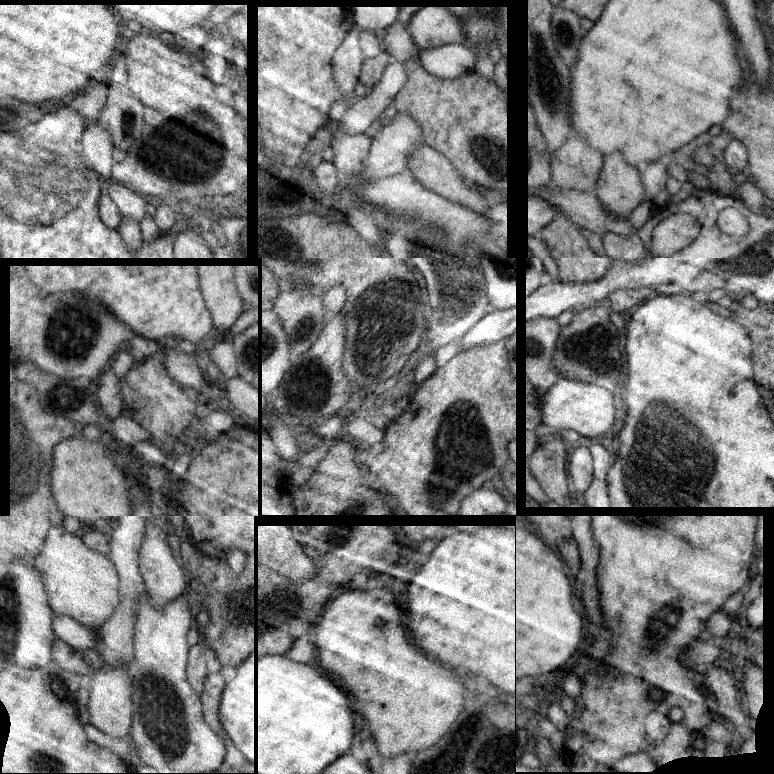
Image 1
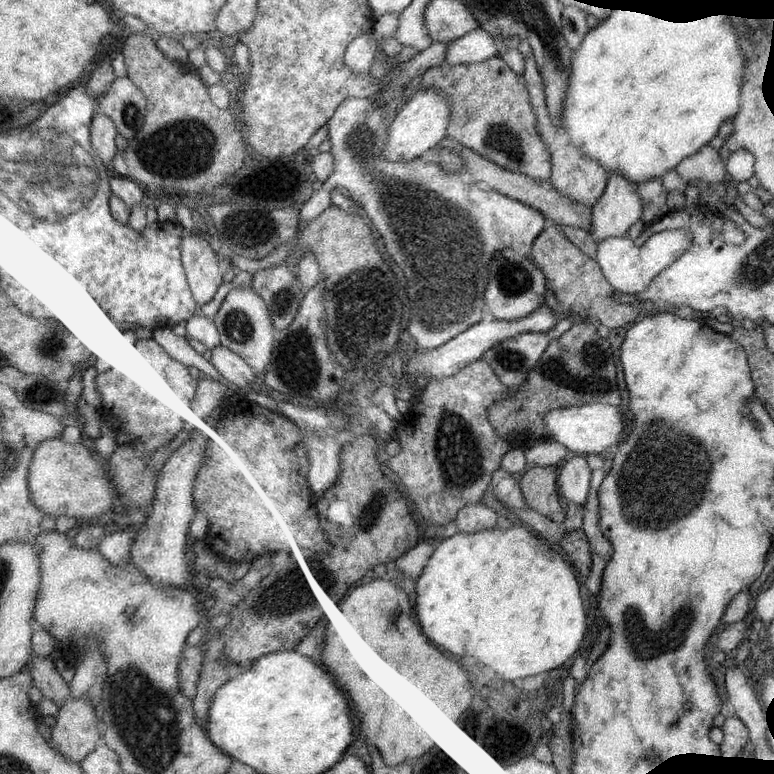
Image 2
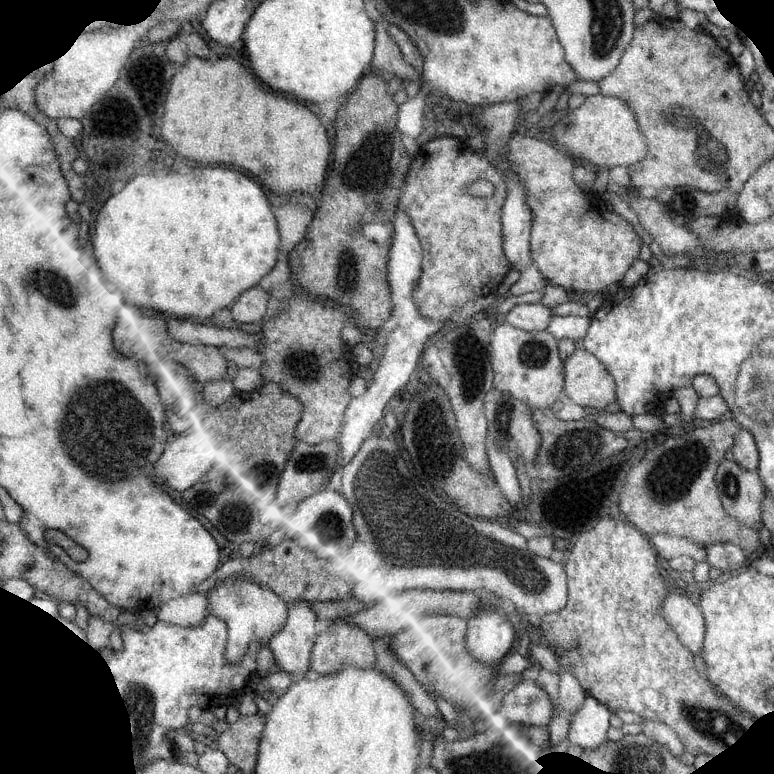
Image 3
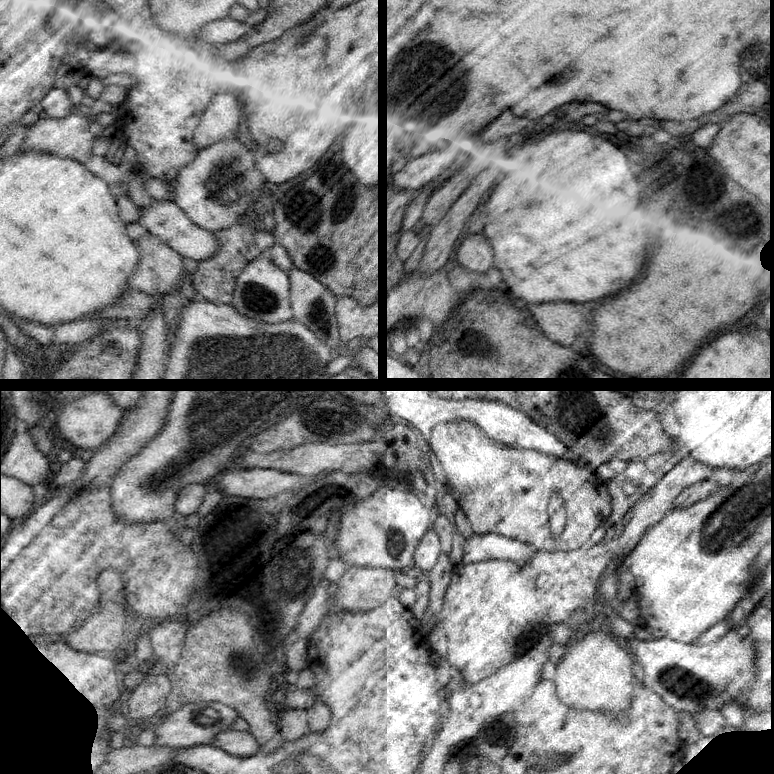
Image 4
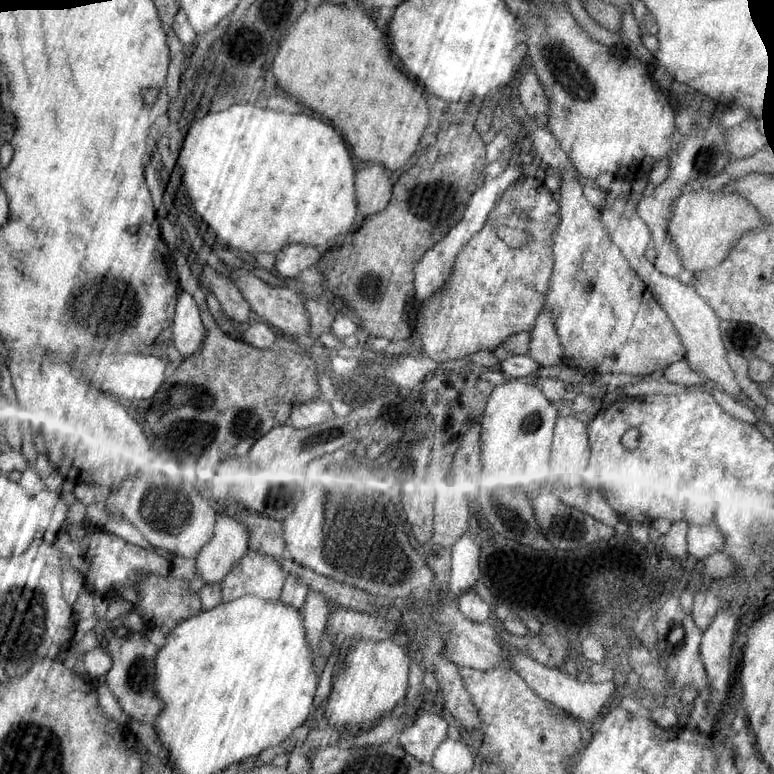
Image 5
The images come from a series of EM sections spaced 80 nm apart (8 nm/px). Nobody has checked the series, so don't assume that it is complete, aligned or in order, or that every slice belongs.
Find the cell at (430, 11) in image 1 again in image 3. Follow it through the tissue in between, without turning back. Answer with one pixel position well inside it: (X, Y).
(528, 702)

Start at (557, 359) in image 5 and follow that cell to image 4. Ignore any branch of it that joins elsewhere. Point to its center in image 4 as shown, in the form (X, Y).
(475, 548)

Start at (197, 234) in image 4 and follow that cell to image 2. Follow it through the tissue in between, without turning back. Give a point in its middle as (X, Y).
(621, 204)

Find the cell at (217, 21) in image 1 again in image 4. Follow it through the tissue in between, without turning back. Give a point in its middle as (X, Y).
(105, 630)

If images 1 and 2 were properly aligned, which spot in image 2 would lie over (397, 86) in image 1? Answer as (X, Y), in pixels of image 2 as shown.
(414, 74)

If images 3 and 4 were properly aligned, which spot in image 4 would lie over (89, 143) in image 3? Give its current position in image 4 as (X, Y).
(683, 149)

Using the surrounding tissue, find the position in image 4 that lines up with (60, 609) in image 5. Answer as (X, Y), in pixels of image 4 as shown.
(110, 66)

